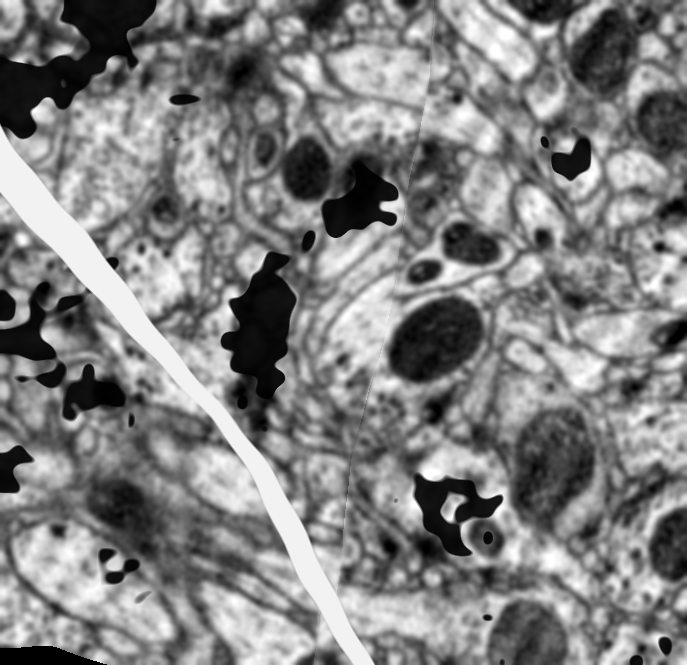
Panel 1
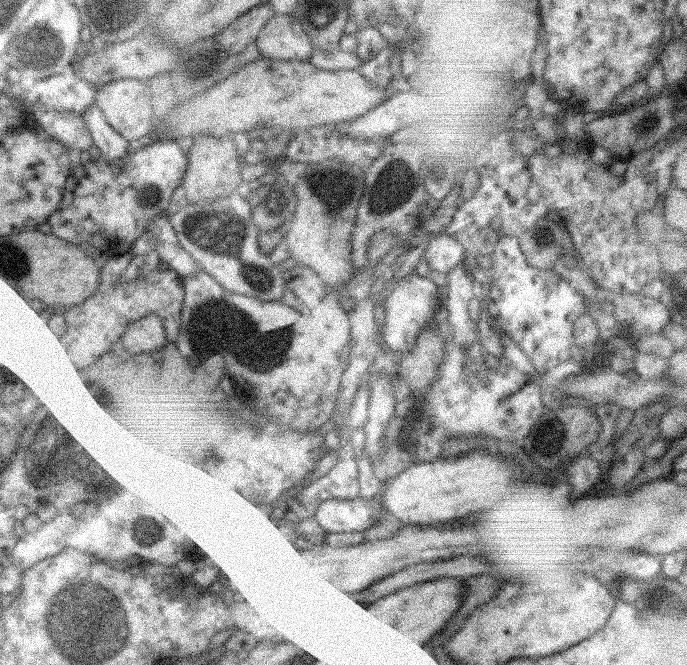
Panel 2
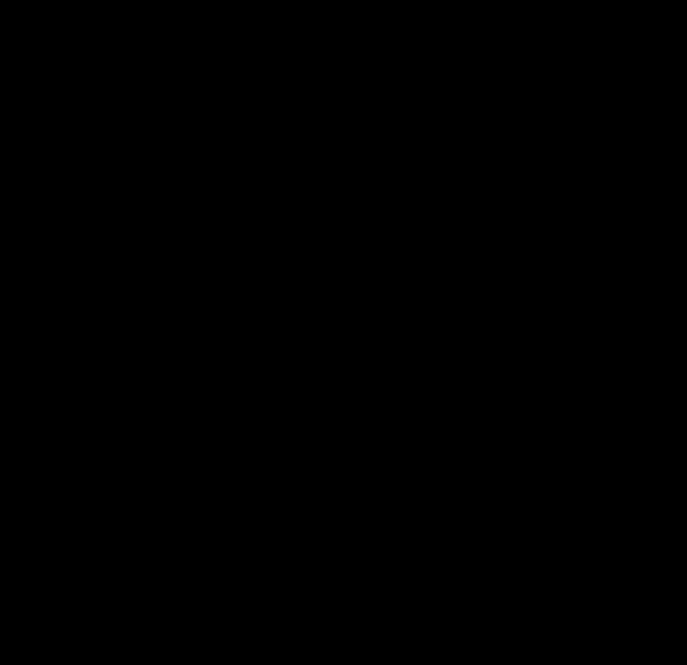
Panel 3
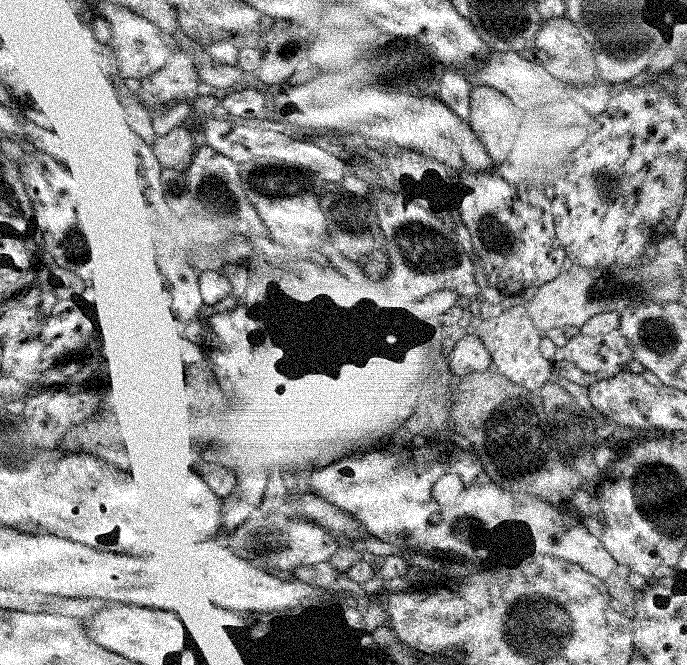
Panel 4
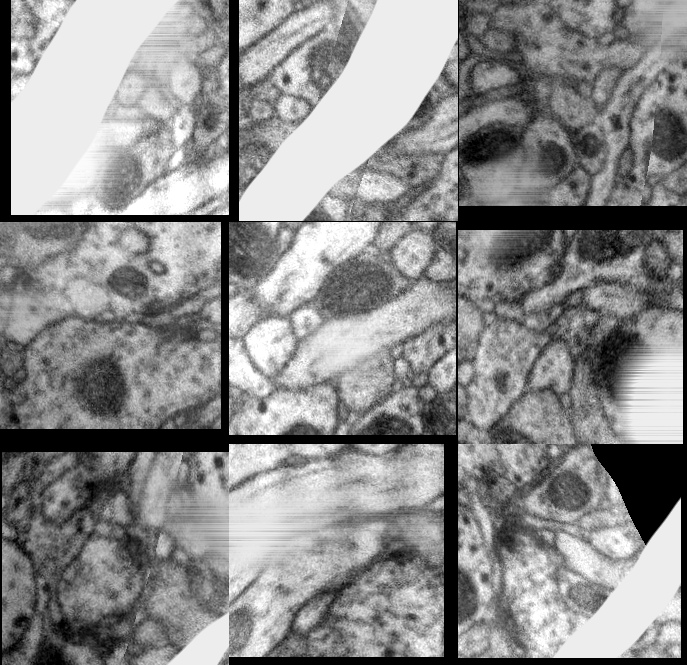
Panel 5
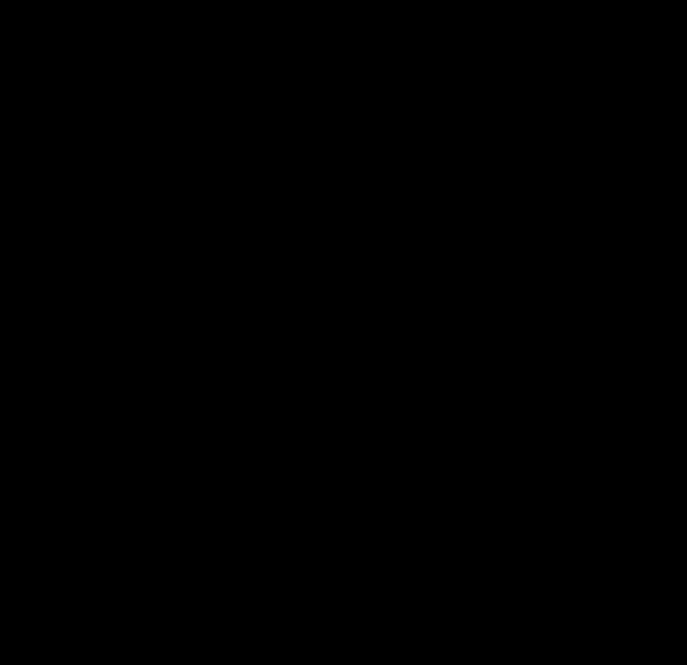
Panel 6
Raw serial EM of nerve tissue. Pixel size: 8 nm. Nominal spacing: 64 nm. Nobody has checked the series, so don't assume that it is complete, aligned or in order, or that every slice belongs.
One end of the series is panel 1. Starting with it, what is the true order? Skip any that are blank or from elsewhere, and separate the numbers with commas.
1, 2, 4, 5

